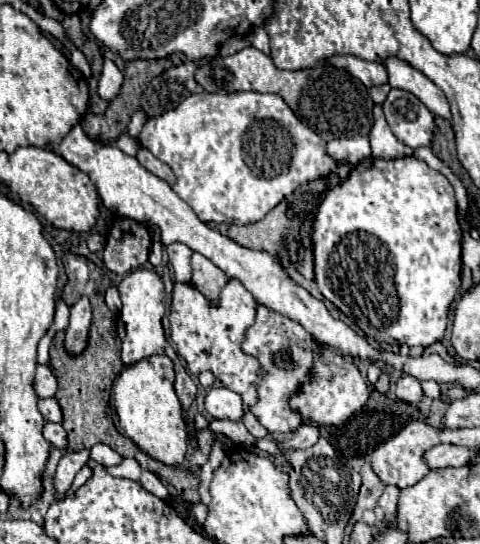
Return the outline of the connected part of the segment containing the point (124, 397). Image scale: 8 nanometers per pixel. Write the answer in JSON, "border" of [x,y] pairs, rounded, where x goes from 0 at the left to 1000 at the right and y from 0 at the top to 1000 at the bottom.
{"border":[[[315,653],[310,660],[256,675],[235,715],[235,748],[248,763],[256,796],[310,840],[344,855],[373,855],[390,829],[390,785],[360,697],[360,664],[348,653]]]}

